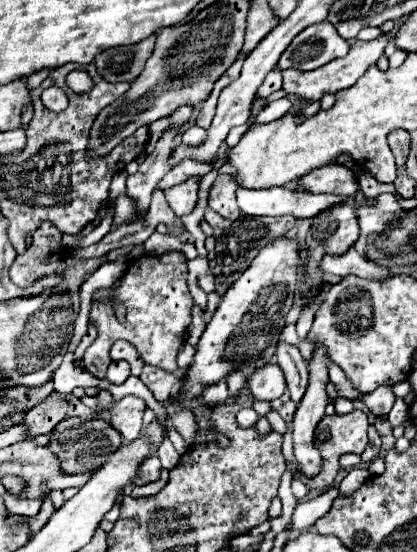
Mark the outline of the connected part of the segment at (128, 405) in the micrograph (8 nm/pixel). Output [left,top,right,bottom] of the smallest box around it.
[109,396,145,442]

